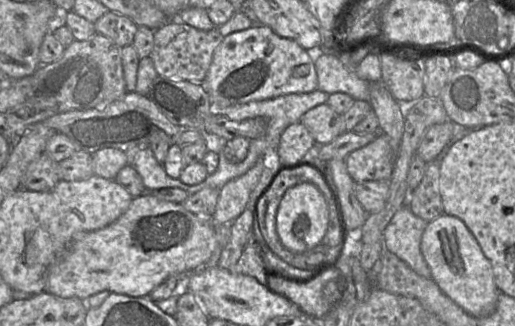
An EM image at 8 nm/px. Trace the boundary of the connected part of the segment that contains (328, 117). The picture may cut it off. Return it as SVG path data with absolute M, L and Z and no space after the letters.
M327 103L307 111L300 120L310 131L316 146L326 145L344 133L343 116Z

